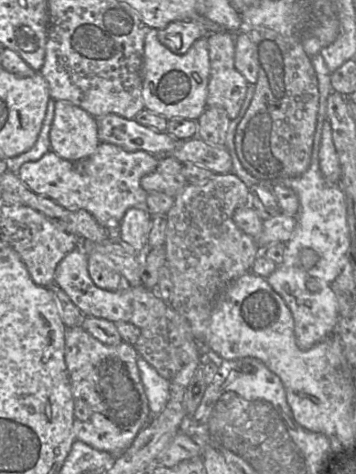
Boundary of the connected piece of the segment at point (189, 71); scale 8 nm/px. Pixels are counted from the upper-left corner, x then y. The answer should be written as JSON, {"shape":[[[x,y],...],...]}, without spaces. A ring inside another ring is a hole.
{"shape":[[[151,29],[145,36],[142,65],[142,98],[144,109],[164,117],[167,120],[197,120],[207,108],[208,83],[210,78],[210,59],[208,36],[197,40],[186,53],[178,55],[165,47],[158,38],[158,31]]]}

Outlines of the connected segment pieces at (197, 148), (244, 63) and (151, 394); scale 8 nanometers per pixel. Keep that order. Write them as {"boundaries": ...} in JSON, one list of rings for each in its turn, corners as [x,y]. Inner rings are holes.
{"boundaries":[[[[198,137],[184,141],[170,155],[181,163],[193,163],[215,174],[233,173],[233,159],[224,146],[213,146]]],[[[238,31],[235,38],[235,68],[245,77],[250,85],[253,85],[259,73],[259,61],[257,46],[253,42],[253,33]]],[[[140,355],[137,359],[141,380],[149,402],[152,419],[166,407],[170,398],[171,381],[162,377]]]]}

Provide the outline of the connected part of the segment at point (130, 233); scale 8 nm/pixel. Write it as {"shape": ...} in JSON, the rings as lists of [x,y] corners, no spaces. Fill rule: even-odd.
{"shape":[[[130,208],[119,223],[120,241],[130,245],[137,253],[148,245],[151,215],[145,208]]]}

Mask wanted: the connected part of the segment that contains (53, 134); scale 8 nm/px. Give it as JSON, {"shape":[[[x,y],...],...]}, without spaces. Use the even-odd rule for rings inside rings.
{"shape":[[[54,101],[54,117],[49,132],[50,151],[77,161],[91,156],[100,140],[97,119],[69,101]]]}

